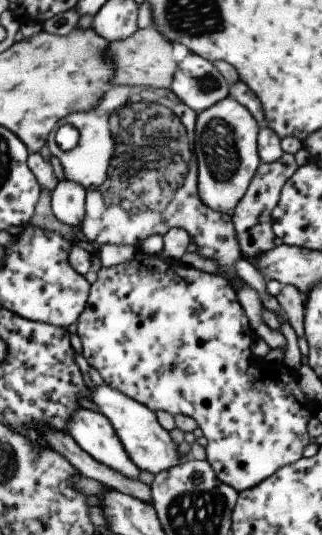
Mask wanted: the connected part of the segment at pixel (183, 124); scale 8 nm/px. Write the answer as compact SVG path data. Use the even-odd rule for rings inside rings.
M113 85L90 111L73 113L56 124L46 144L51 154L59 158L65 178L87 188L86 211L80 226L88 240L96 246L129 245L139 249L147 237L163 236L173 226L179 226L189 233L199 254L217 260L227 276L237 274L234 266L242 254L232 216L209 208L198 193L193 152L198 115L170 88ZM64 124L79 131L79 142L73 150L61 150L55 142L55 132Z

